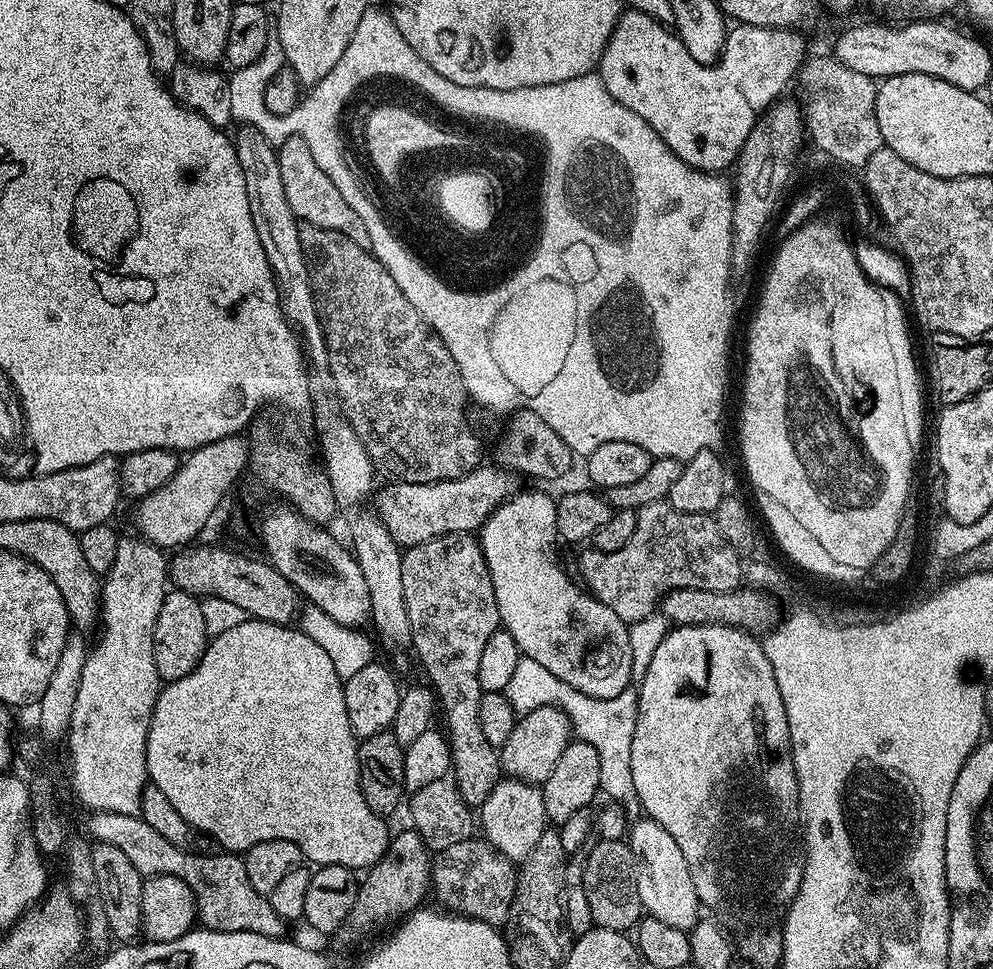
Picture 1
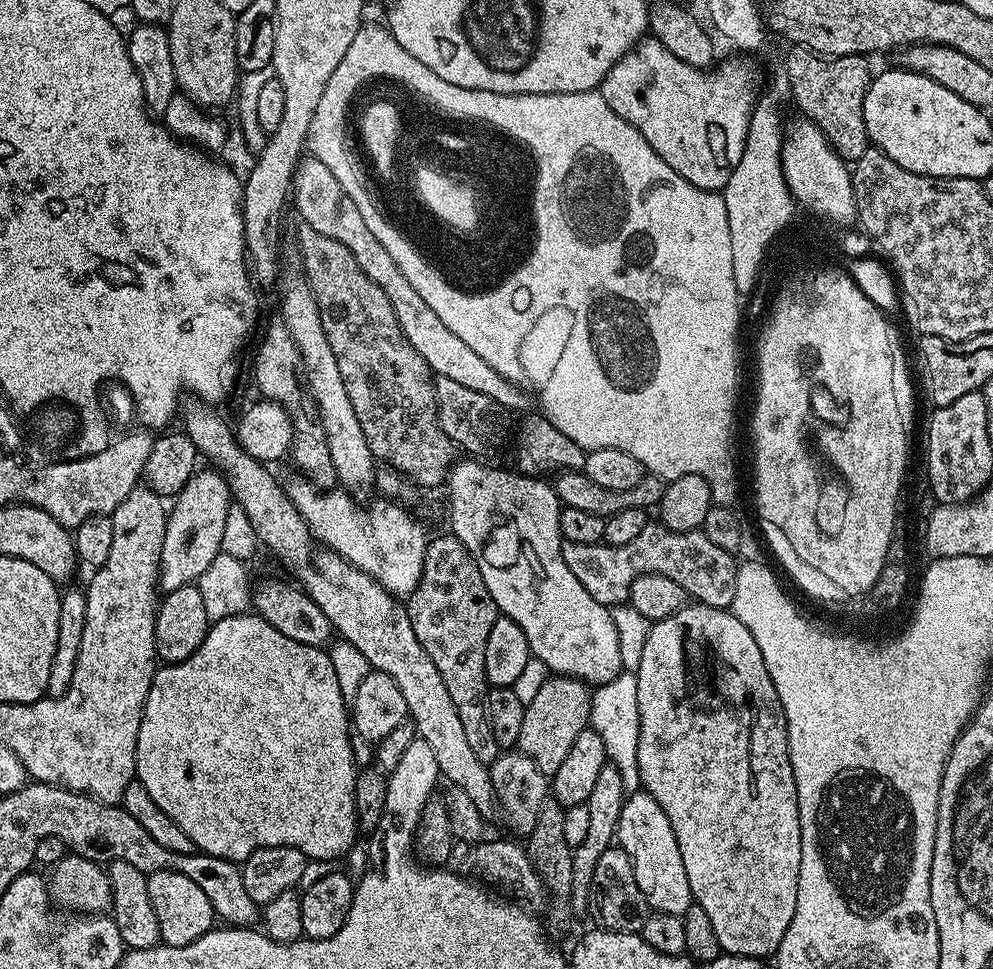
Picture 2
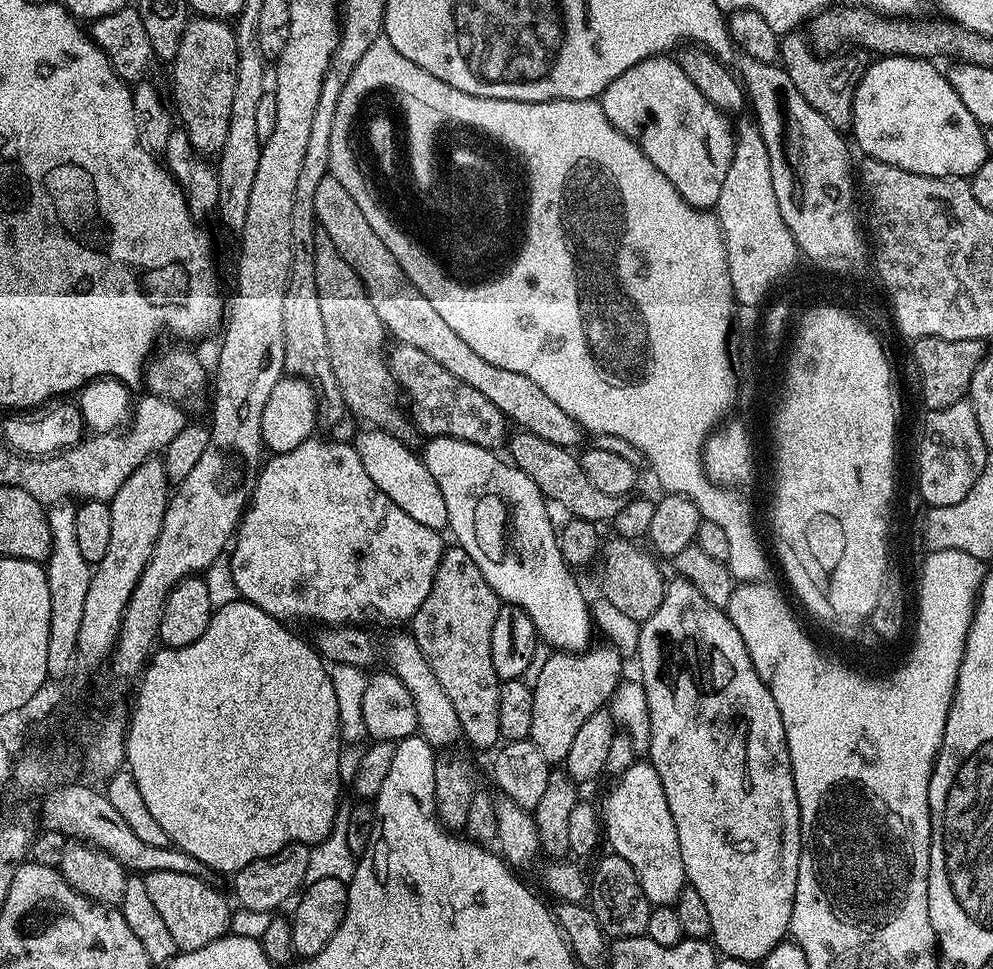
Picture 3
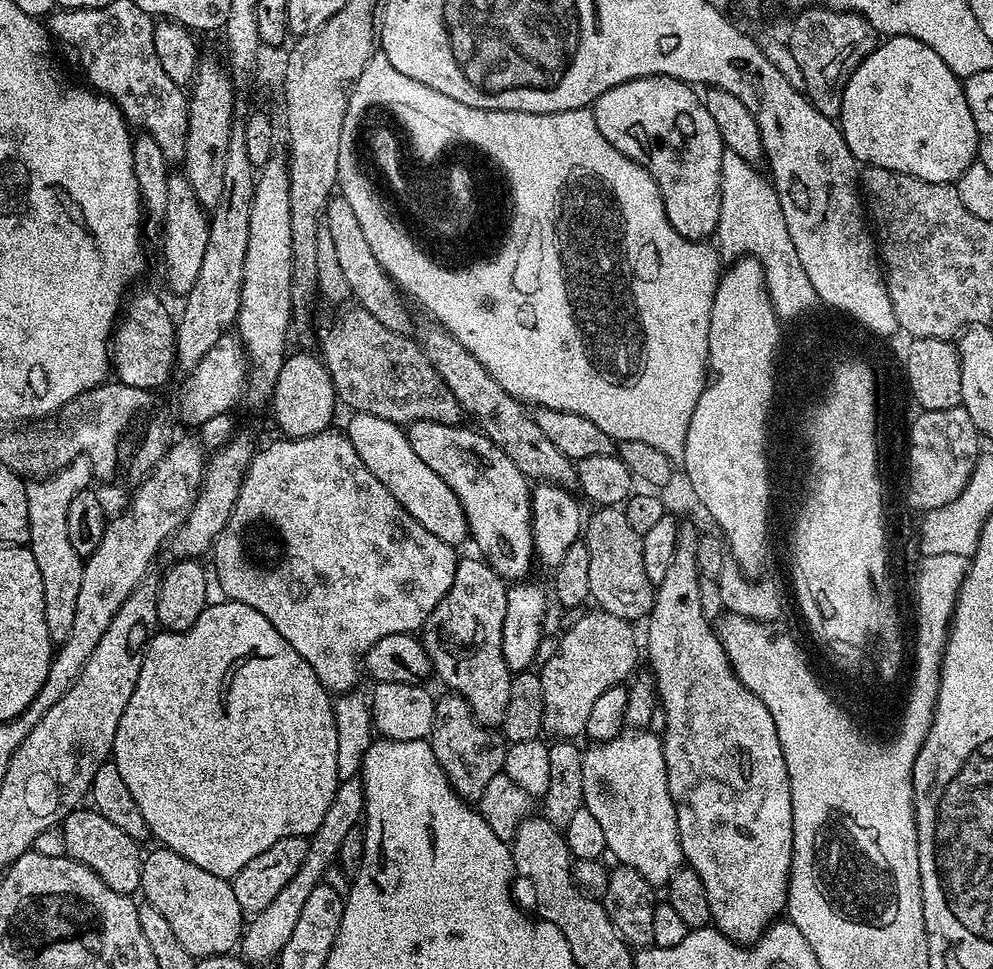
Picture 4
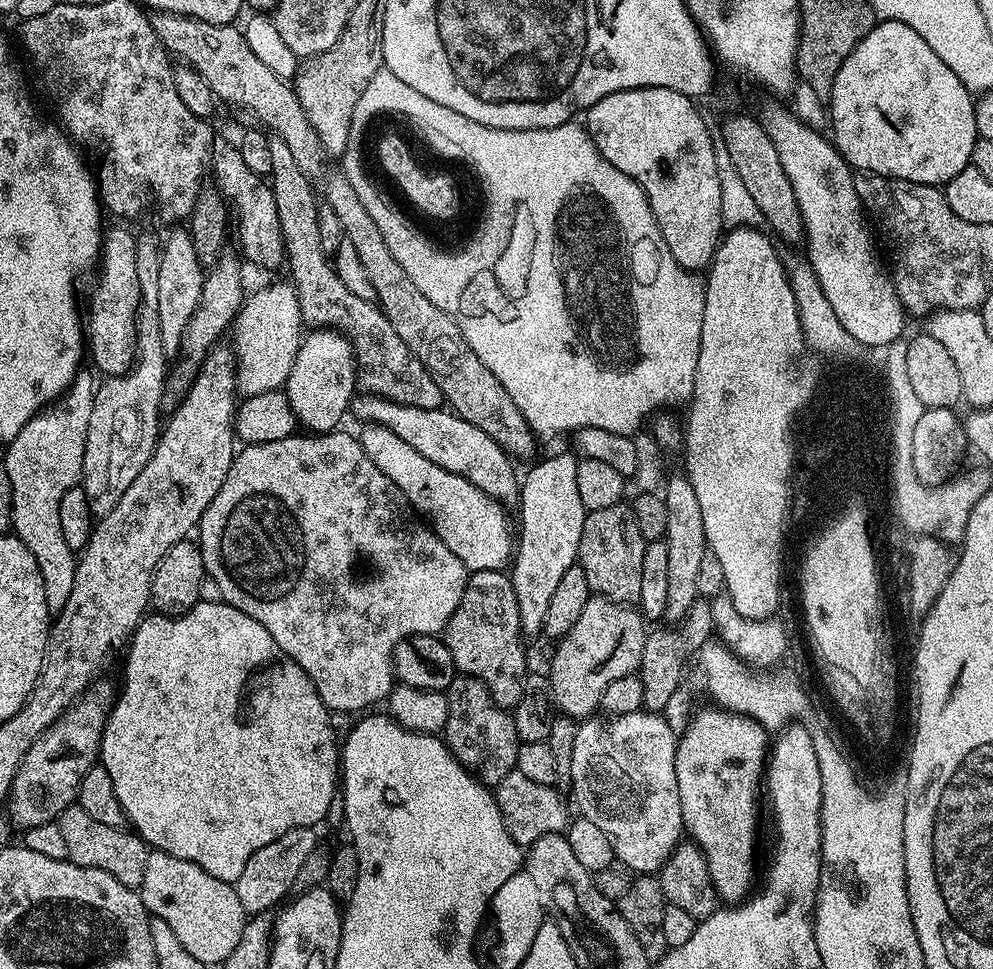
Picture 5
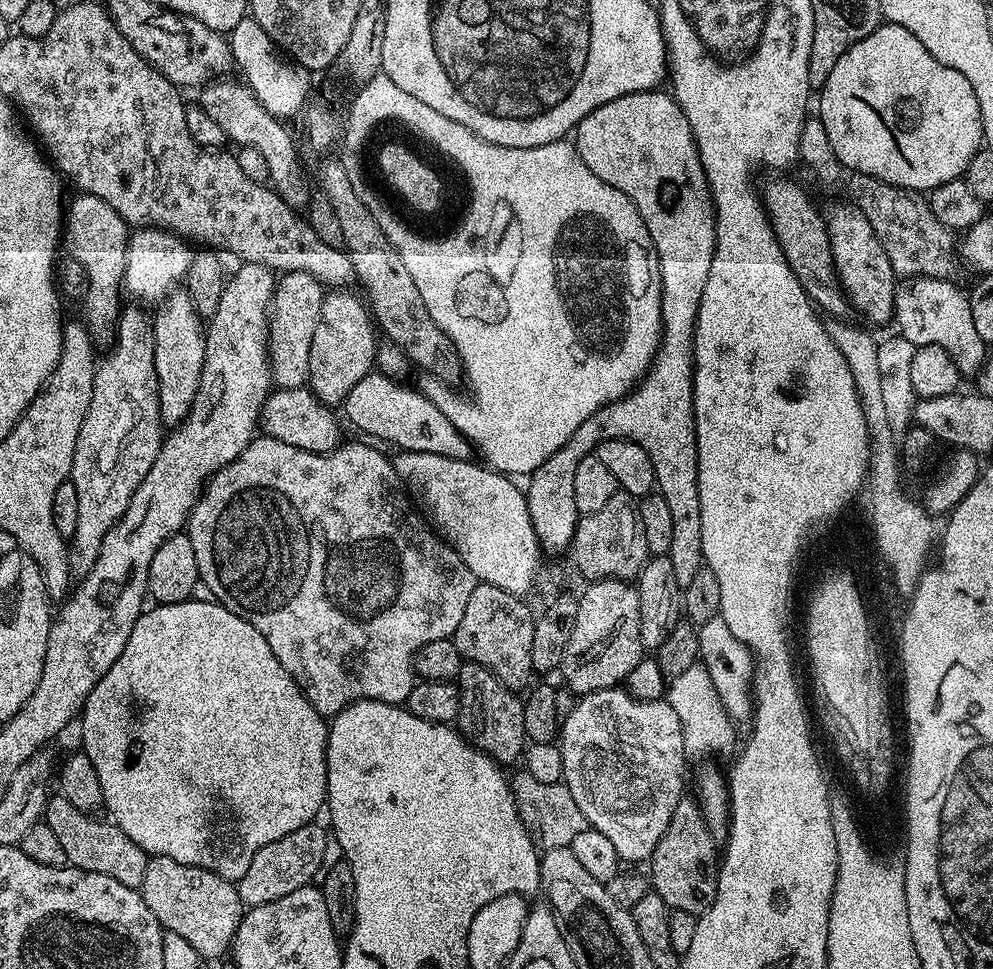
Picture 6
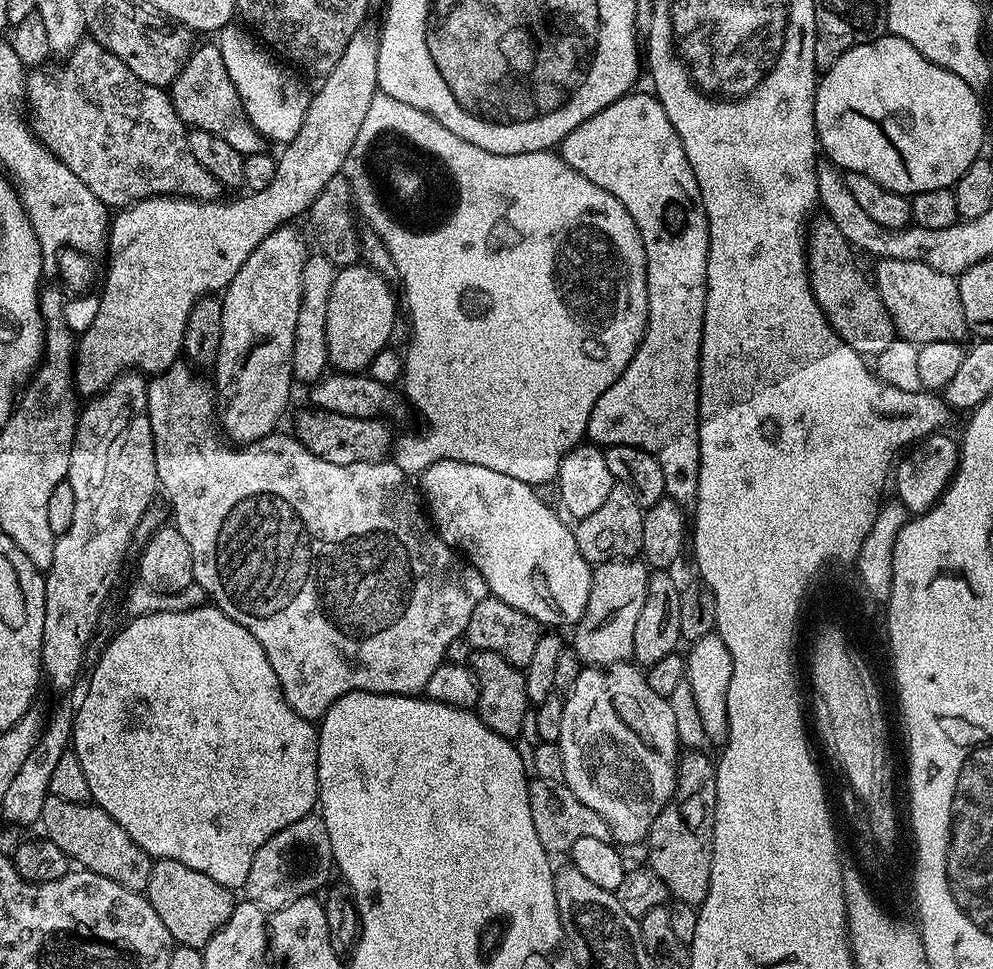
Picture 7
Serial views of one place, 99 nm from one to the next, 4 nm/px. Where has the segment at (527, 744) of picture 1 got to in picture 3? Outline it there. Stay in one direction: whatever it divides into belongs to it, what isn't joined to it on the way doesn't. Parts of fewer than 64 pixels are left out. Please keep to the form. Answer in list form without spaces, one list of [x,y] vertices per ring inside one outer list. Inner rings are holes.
[[[608,642],[602,644],[601,648],[589,646],[582,652],[553,651],[548,657],[546,666],[542,666],[541,672],[538,673],[538,682],[532,685],[534,718],[530,721],[530,739],[534,742],[534,746],[538,746],[542,758],[546,758],[550,766],[559,765],[566,758],[566,754],[570,754],[570,746],[582,727],[582,722],[586,722],[586,718],[590,718],[590,714],[594,714],[599,708],[605,707],[622,683],[620,652]]]

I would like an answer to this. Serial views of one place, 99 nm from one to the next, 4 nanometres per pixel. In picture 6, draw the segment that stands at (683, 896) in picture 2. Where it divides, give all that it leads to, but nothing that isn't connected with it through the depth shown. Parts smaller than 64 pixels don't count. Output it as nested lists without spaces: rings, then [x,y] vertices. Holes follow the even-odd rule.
[[[623,687],[603,688],[579,697],[572,705],[572,713],[563,717],[564,729],[558,743],[564,767],[563,783],[574,794],[578,810],[588,820],[588,827],[598,830],[618,850],[621,861],[644,860],[651,857],[658,846],[658,838],[666,834],[674,806],[685,795],[682,726],[678,715],[662,700],[639,700]]]

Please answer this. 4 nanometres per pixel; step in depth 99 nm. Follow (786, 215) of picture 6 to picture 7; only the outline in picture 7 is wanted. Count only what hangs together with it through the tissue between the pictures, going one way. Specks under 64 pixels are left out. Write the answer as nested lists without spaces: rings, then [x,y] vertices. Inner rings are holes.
[[[817,215],[811,221],[806,232],[806,251],[808,254],[810,290],[822,310],[822,314],[828,319],[828,325],[838,334],[838,338],[842,338],[842,342],[846,342],[846,346],[850,346],[865,358],[876,358],[880,352],[890,346],[892,340],[897,339],[898,333],[894,322],[890,318],[890,310],[886,310],[875,283],[869,277],[867,280],[860,273],[860,268],[856,265],[857,253],[852,245],[848,243],[846,234],[842,234],[842,230],[838,230],[838,226],[834,226],[834,222],[830,222],[828,216]]]

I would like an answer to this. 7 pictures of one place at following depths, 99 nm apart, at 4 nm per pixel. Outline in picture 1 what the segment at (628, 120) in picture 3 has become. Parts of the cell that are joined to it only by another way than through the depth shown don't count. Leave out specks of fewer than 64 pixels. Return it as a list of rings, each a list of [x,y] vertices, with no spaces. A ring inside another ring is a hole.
[[[625,10],[620,14],[620,20],[614,26],[614,30],[608,44],[604,47],[604,52],[600,56],[598,65],[598,80],[604,85],[604,91],[609,92],[614,100],[622,102],[625,110],[634,110],[638,118],[642,118],[649,124],[652,129],[662,138],[662,142],[666,142],[666,146],[670,146],[670,150],[678,159],[689,168],[696,168],[699,172],[710,172],[713,174],[723,173],[723,168],[731,169],[735,165],[737,156],[740,155],[742,146],[746,142],[746,138],[752,133],[752,127],[757,124],[757,120],[752,117],[752,112],[744,112],[744,108],[740,108],[740,96],[716,96],[712,88],[712,80],[708,80],[708,64],[699,64],[690,58],[690,54],[684,50],[679,44],[677,37],[673,35],[673,29],[659,24],[654,18],[650,18],[650,14],[642,14],[641,12],[633,12]]]

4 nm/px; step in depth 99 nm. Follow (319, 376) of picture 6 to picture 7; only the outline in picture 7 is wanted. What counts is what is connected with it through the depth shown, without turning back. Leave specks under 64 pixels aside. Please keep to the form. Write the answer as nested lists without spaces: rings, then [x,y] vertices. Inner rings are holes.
[[[357,262],[351,264],[349,268],[342,268],[337,271],[336,281],[334,282],[334,286],[330,290],[330,302],[326,302],[326,346],[328,347],[328,362],[329,365],[336,372],[354,372],[357,374],[363,373],[365,369],[368,367],[368,363],[375,358],[378,352],[381,352],[383,348],[389,347],[390,341],[388,340],[392,336],[392,331],[396,328],[396,300],[398,304],[398,296],[392,293],[392,288],[387,284],[385,273],[376,271],[375,268],[363,263]]]

